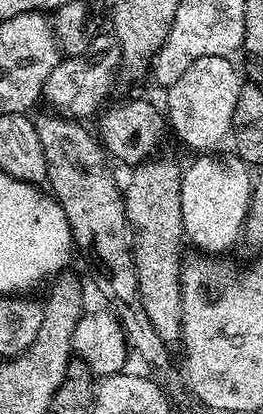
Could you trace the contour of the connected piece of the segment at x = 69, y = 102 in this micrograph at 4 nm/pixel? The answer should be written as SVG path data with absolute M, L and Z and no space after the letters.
M94 34L89 40L89 47L82 55L71 55L62 58L61 62L51 69L51 77L47 77L43 92L44 102L49 102L54 112L67 119L78 121L88 120L88 115L94 115L102 108L113 87L113 75L118 74L121 63L121 50L117 44L117 36Z

